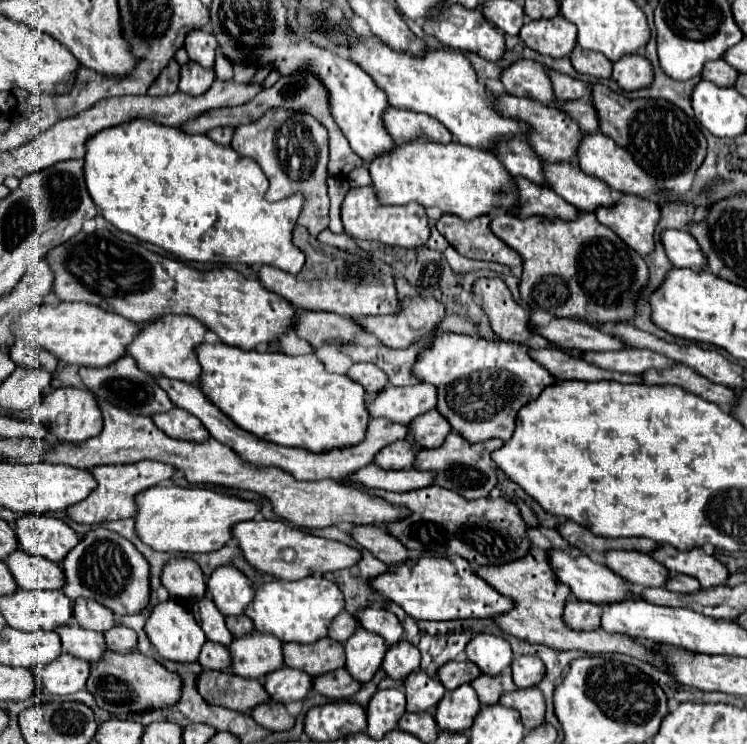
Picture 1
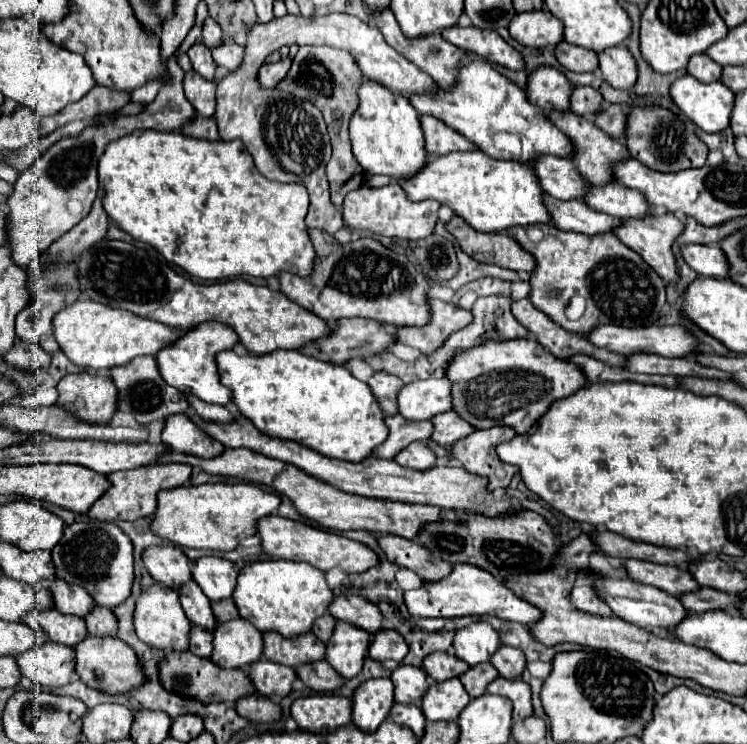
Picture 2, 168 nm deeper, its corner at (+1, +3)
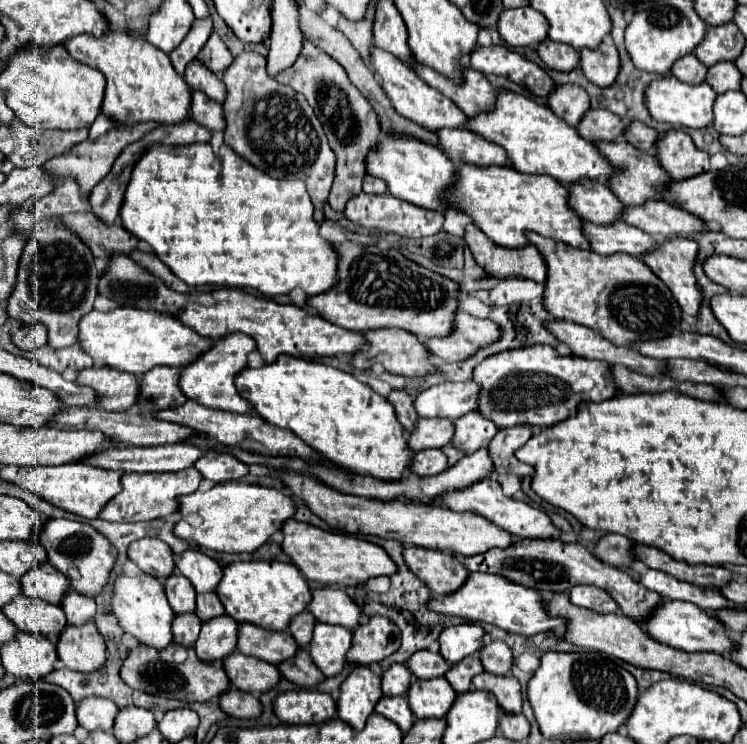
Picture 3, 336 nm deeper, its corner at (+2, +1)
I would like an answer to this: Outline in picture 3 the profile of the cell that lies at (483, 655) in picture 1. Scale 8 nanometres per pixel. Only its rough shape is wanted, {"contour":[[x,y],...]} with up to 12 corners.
{"contour":[[478,623],[446,627],[440,653],[454,665],[484,647]]}

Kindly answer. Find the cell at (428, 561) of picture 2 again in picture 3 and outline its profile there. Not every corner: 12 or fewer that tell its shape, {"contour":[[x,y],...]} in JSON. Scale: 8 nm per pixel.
{"contour":[[406,547],[408,569],[436,595],[456,591],[470,573],[452,553]]}

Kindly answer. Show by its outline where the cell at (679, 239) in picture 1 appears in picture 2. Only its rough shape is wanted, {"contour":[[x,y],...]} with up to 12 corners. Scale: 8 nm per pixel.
{"contour":[[685,245],[693,271],[711,279],[731,279],[719,245]]}

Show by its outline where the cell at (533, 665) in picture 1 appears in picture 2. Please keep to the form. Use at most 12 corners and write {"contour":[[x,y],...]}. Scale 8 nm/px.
{"contour":[[501,645],[491,665],[505,679],[517,679],[525,655],[517,647]]}

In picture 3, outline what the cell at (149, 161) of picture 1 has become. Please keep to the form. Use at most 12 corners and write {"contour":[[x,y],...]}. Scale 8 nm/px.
{"contour":[[156,143],[122,227],[184,283],[336,283],[304,181]]}

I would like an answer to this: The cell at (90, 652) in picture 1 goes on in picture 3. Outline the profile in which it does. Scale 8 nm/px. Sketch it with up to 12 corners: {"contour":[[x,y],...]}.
{"contour":[[20,593],[2,611],[20,631],[56,639],[68,621],[58,605]]}

